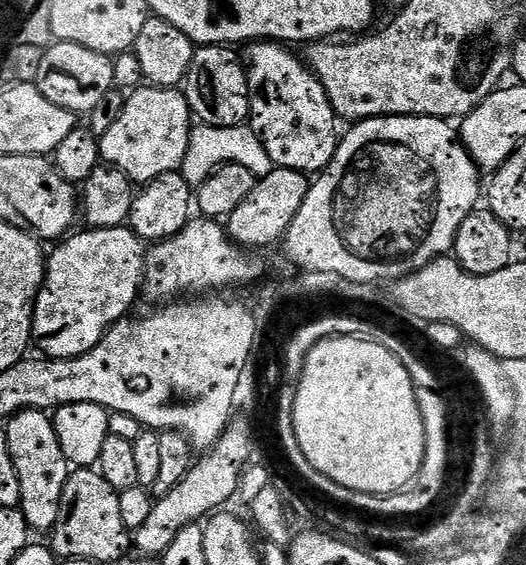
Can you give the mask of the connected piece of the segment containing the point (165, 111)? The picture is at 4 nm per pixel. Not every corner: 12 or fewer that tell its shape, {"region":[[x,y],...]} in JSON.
{"region":[[142,85],[99,136],[102,160],[137,185],[178,170],[184,90]]}

